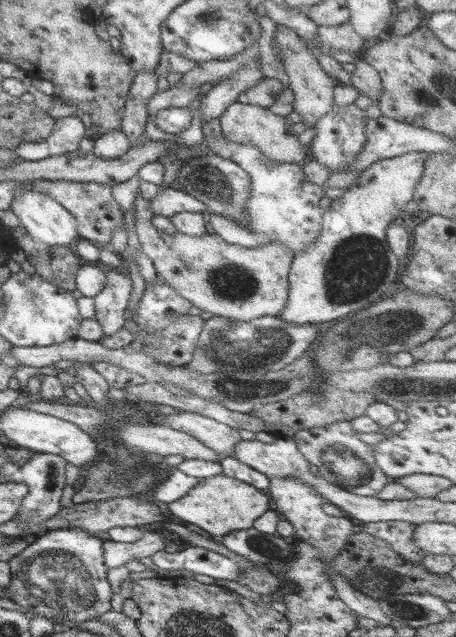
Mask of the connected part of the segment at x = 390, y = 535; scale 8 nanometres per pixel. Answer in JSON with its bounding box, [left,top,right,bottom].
[358,521,425,563]

